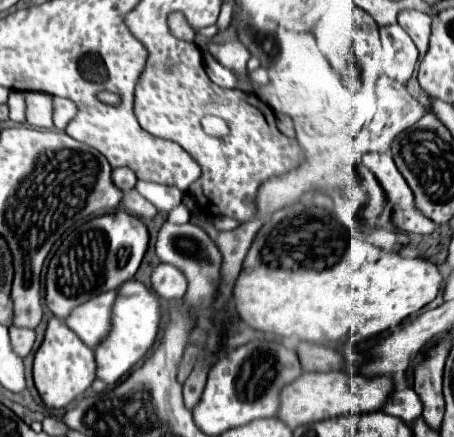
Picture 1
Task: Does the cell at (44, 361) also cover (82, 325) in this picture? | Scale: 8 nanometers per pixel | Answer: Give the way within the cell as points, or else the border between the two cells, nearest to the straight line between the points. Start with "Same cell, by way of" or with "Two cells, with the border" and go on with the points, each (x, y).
Two cells, with the border (64, 320), (65, 324), (89, 348), (94, 349)

